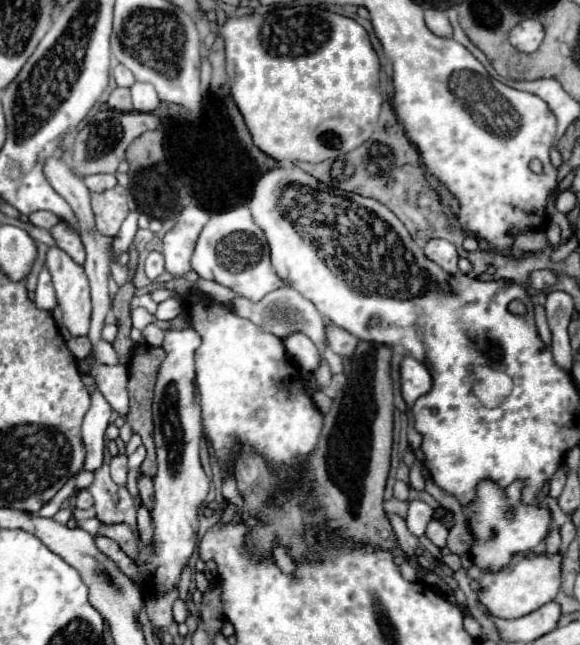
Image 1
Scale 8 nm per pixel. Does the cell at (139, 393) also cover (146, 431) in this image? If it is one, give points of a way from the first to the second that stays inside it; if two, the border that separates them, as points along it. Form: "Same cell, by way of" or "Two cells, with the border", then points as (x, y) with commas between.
Same cell, by way of (143, 412)

